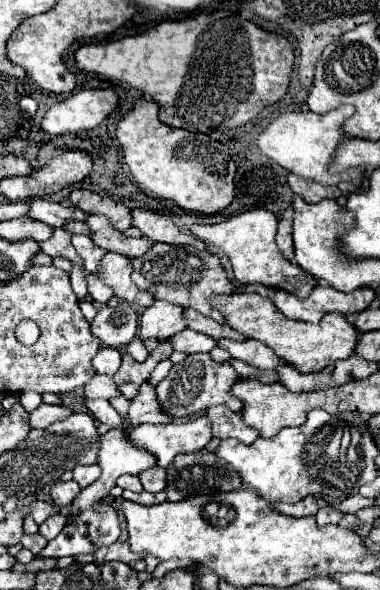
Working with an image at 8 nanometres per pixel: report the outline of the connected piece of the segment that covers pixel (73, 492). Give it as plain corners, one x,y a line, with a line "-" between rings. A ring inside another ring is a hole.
58,481
54,487
52,487
52,501
54,501
54,505
58,505
58,507
66,507
66,505
72,505
72,501
80,495
80,487
78,487
78,483
76,481
66,481
66,483
62,483
62,481

